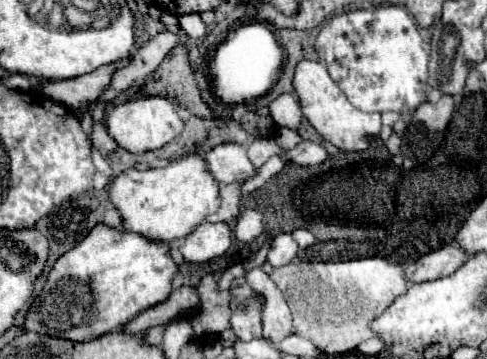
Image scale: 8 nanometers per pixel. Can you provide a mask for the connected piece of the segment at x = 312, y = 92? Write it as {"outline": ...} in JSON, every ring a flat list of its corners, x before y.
{"outline":[[299,61,293,77,293,89,299,97,301,111,305,119,315,127,315,131,341,151,365,151,373,137,381,131,379,113,357,111,341,93,337,83,329,77,327,67,321,61]]}

